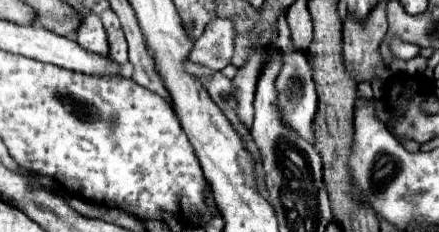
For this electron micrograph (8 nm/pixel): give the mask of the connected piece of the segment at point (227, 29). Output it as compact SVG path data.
M217 17L213 19L203 35L195 41L191 53L189 53L189 61L193 63L201 63L209 69L221 71L231 63L233 51L235 51L235 27L233 27L233 19L229 17Z

